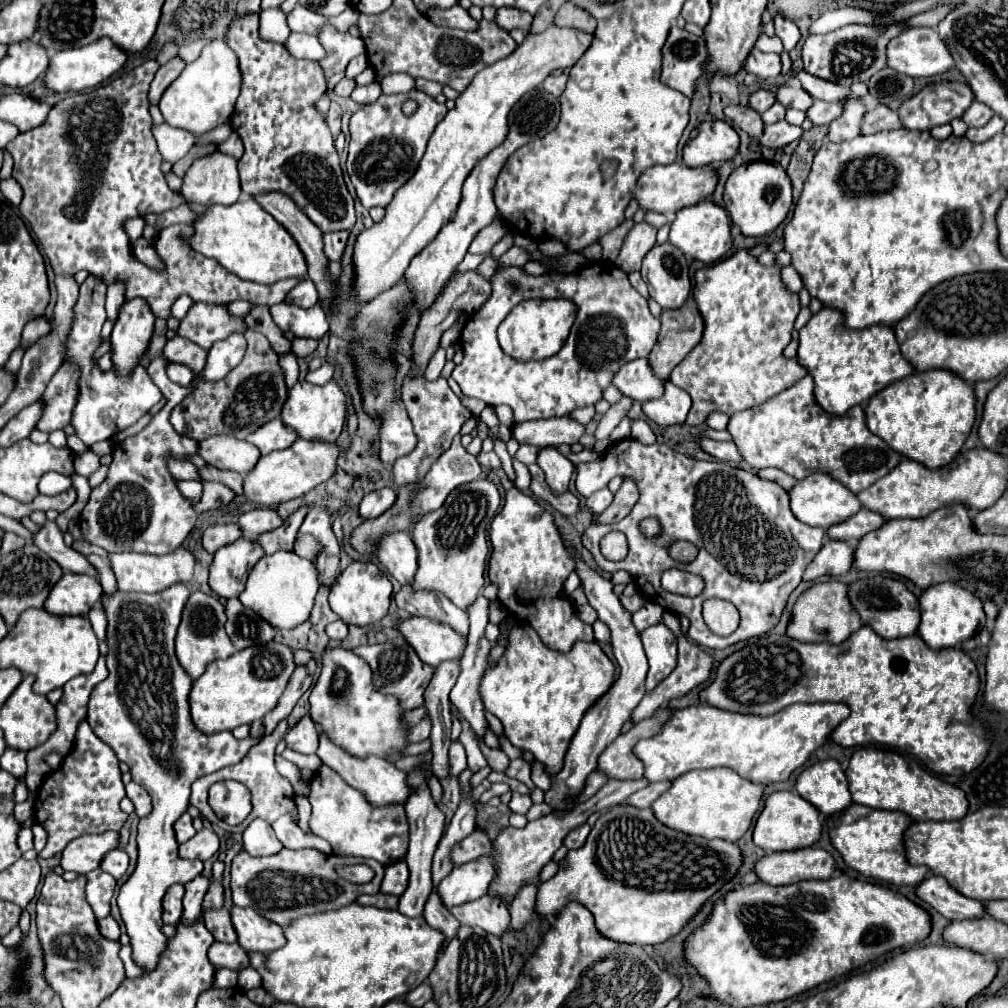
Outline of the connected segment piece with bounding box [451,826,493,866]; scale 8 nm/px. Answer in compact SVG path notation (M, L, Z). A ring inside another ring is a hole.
M483 826L475 828L467 838L457 842L451 852L451 860L455 866L461 866L465 862L471 862L483 854L489 854L493 850L493 842Z

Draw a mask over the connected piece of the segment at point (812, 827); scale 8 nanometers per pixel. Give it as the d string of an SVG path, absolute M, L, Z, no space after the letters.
M775 792L765 800L763 812L757 818L753 830L753 842L765 852L785 852L813 846L821 838L821 820L819 810L813 808L807 800L791 792Z

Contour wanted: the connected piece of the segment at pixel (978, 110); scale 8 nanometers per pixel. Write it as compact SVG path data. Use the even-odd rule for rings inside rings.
M973 100L973 104L969 106L969 110L963 114L963 120L967 126L985 126L989 122L989 118L993 116L993 110L987 104L981 104L977 100Z

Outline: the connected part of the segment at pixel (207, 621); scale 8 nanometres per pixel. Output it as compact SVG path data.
M193 592L189 596L189 602L185 604L185 610L183 610L183 620L181 620L181 626L177 630L177 640L175 640L175 652L177 652L177 658L179 658L179 664L183 666L183 670L193 678L197 680L203 672L205 672L205 666L213 660L219 660L219 658L229 658L235 648L229 640L229 636L225 634L225 608L223 604L215 598L215 596L209 596L205 592Z

